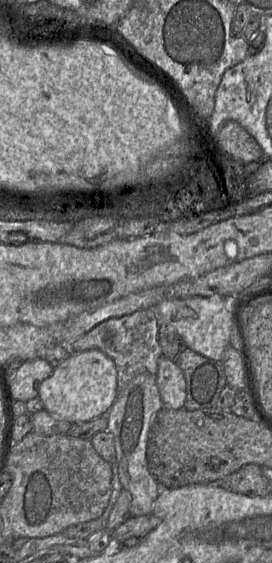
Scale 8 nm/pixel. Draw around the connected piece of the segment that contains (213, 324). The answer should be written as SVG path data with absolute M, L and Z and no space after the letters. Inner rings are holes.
M219 295L194 296L186 299L167 299L154 306L160 325L171 325L182 337L186 346L215 361L222 361L230 345L233 329L227 299Z

